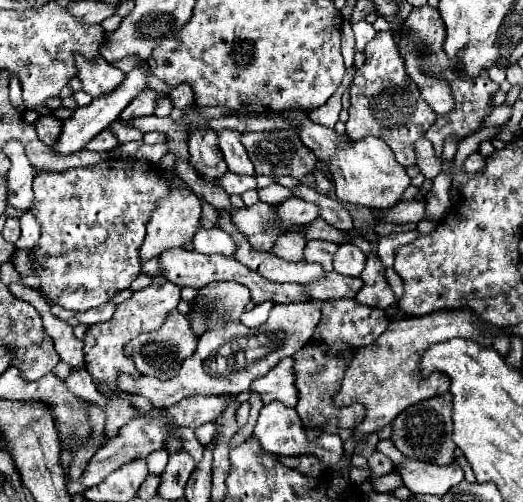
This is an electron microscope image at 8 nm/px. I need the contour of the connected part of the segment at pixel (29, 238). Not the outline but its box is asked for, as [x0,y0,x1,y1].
[16,211,42,249]

